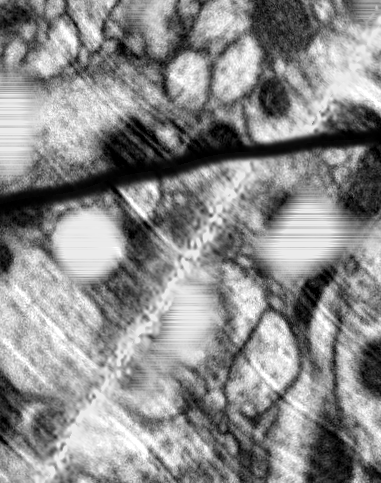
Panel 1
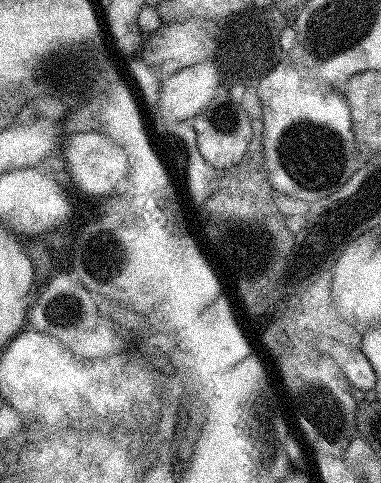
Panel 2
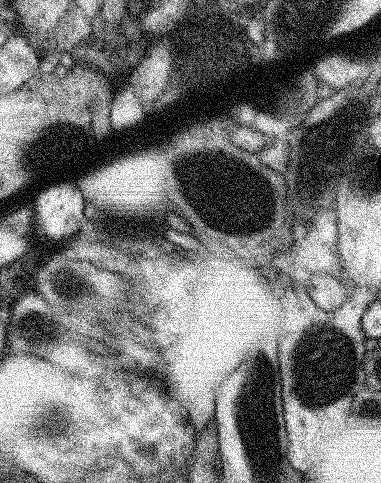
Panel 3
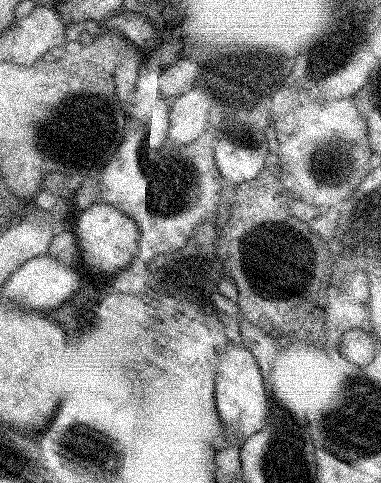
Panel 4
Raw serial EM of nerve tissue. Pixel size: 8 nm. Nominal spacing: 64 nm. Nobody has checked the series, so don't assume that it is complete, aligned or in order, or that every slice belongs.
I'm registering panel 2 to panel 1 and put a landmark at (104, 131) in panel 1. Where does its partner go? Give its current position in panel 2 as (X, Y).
(53, 53)

